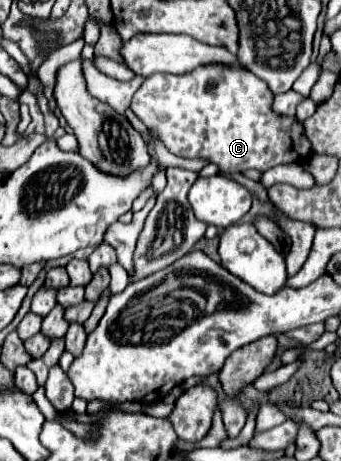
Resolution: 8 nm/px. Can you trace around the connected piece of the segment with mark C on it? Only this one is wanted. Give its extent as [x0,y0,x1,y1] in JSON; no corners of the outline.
[131,64,311,172]

